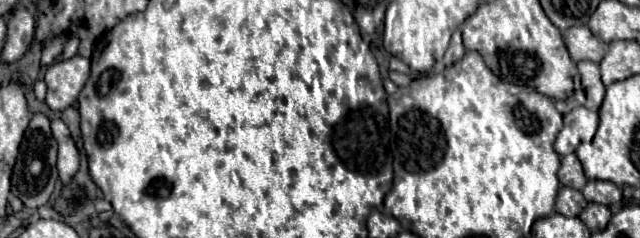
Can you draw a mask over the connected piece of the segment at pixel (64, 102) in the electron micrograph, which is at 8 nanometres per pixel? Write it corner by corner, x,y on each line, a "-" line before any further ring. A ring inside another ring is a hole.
75,54
69,60
53,62
45,72
47,84
47,104
51,110
65,110
67,106
75,104
85,80
89,78
91,60

